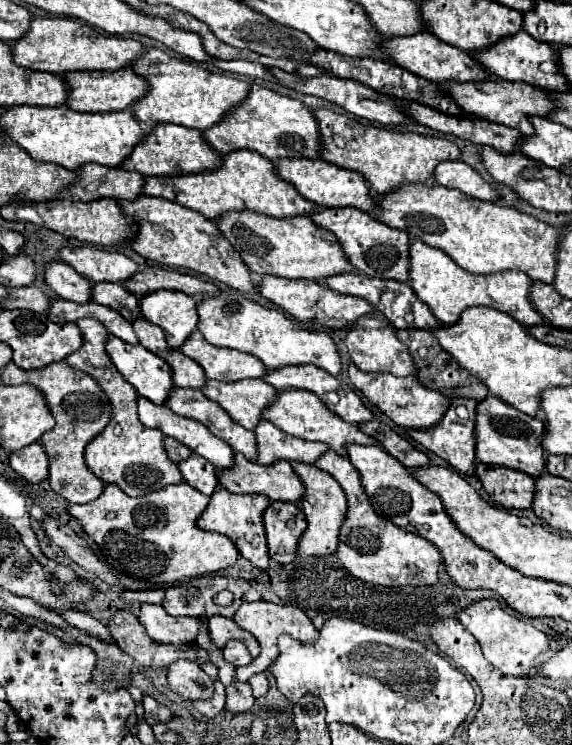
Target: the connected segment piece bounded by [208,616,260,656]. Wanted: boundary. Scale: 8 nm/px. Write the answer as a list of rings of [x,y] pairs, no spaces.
[[[212,616],[208,620],[208,626],[210,626],[210,637],[219,648],[223,649],[231,639],[238,639],[246,644],[246,648],[250,650],[250,656],[258,656],[260,654],[260,646],[256,642],[256,638],[250,632],[242,630],[240,626],[236,626],[230,618]]]

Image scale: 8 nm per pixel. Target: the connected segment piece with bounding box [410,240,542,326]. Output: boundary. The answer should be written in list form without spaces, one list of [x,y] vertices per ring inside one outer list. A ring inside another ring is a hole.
[[[410,240],[410,286],[416,296],[428,304],[432,314],[446,326],[458,322],[462,310],[470,306],[488,306],[510,314],[522,326],[542,324],[542,316],[534,310],[528,300],[532,280],[518,270],[504,270],[486,276],[476,276],[462,270],[446,252],[430,248],[424,242]]]

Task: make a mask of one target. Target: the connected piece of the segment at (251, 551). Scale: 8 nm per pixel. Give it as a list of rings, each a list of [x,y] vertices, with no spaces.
[[[218,486],[210,496],[206,510],[198,518],[198,526],[206,532],[218,532],[228,536],[234,546],[238,548],[240,556],[252,562],[252,566],[266,570],[268,568],[268,546],[266,546],[266,532],[262,530],[262,510],[270,504],[270,498],[262,494],[232,494],[226,488]]]

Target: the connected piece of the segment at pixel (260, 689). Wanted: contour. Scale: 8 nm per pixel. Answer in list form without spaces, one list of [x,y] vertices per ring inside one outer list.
[[[264,672],[254,674],[254,676],[248,680],[248,684],[250,684],[252,690],[254,690],[254,698],[260,698],[260,696],[264,696],[264,694],[268,692],[268,680],[266,680]]]

